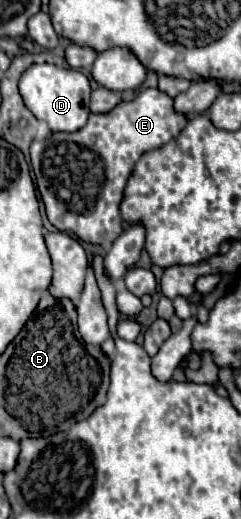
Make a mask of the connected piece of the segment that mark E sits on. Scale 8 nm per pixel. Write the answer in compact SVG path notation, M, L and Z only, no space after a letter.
M146 88L132 100L120 100L112 112L90 114L88 124L78 132L54 132L44 142L34 140L30 146L32 168L48 220L82 242L116 240L122 234L120 202L134 164L142 154L174 140L186 124L188 116L180 116L172 108L172 98L166 92Z

